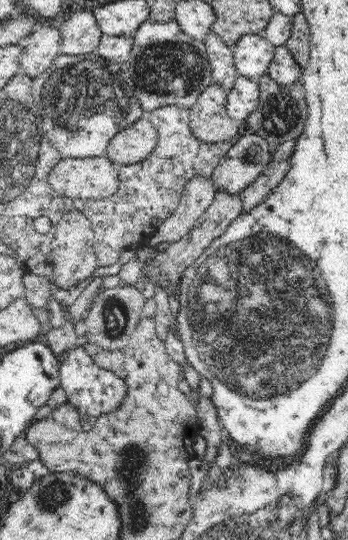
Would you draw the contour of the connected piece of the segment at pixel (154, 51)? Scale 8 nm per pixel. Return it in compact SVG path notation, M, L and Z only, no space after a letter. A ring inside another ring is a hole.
M149 18L132 37L134 44L127 60L131 92L142 101L144 111L154 111L172 104L191 106L202 91L213 84L205 43L184 34L175 18L162 23Z

